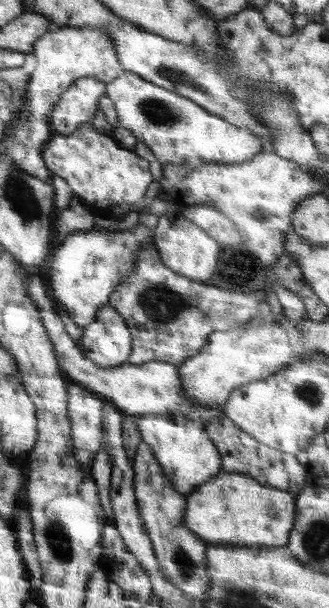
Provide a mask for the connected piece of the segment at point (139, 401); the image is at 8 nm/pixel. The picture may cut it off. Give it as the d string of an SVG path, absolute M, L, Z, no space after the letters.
M38 274L28 277L27 292L37 305L38 312L42 316L42 324L46 326L50 340L54 344L54 352L58 360L61 373L65 376L68 384L75 384L90 389L103 401L111 403L126 416L161 415L165 416L170 412L181 412L191 421L201 423L212 422L224 415L225 409L222 405L217 407L204 407L196 405L186 399L182 391L182 380L179 377L177 365L171 365L166 361L155 360L143 365L133 365L129 362L122 363L117 367L102 368L95 365L85 354L83 354L78 341L71 339L64 330L64 323L59 319L53 301L48 290L43 286L43 281Z

